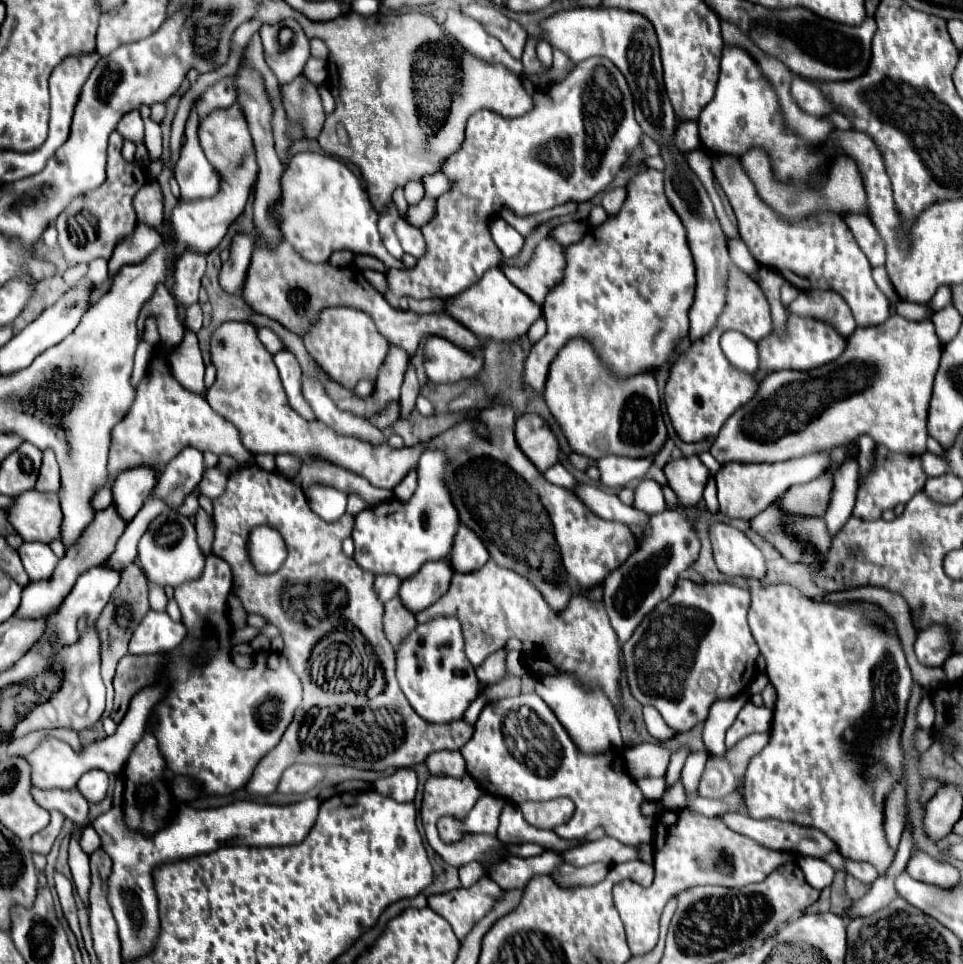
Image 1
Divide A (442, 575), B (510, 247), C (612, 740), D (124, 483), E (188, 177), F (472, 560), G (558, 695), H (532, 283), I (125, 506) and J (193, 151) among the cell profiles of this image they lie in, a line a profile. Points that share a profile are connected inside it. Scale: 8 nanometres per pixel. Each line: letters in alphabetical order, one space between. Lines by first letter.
A
B
C G
D I
E J
F
H

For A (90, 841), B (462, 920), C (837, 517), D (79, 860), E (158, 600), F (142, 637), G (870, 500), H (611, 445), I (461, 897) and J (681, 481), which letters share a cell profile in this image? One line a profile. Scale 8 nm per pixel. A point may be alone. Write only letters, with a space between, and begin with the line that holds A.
A
B I
C
D
E
F
G
H
J

